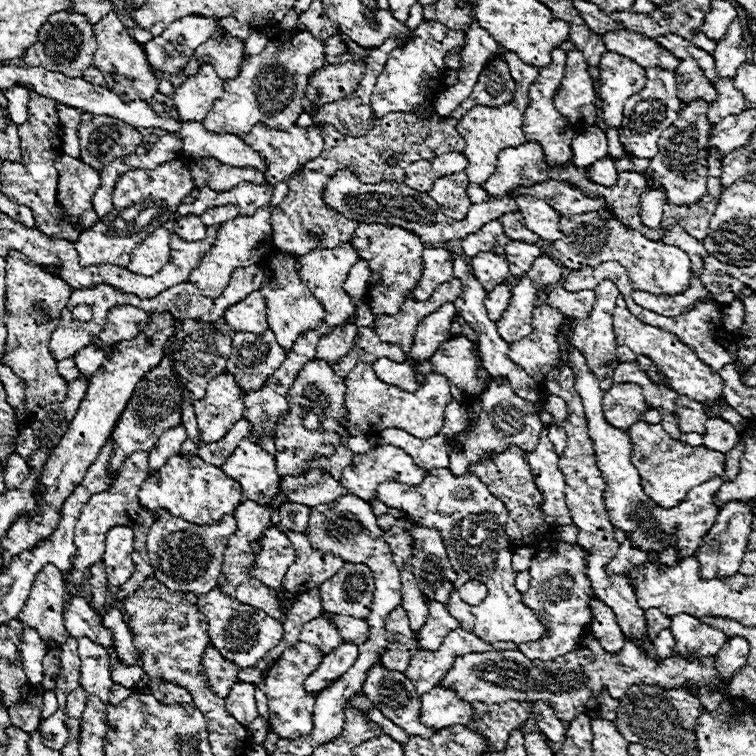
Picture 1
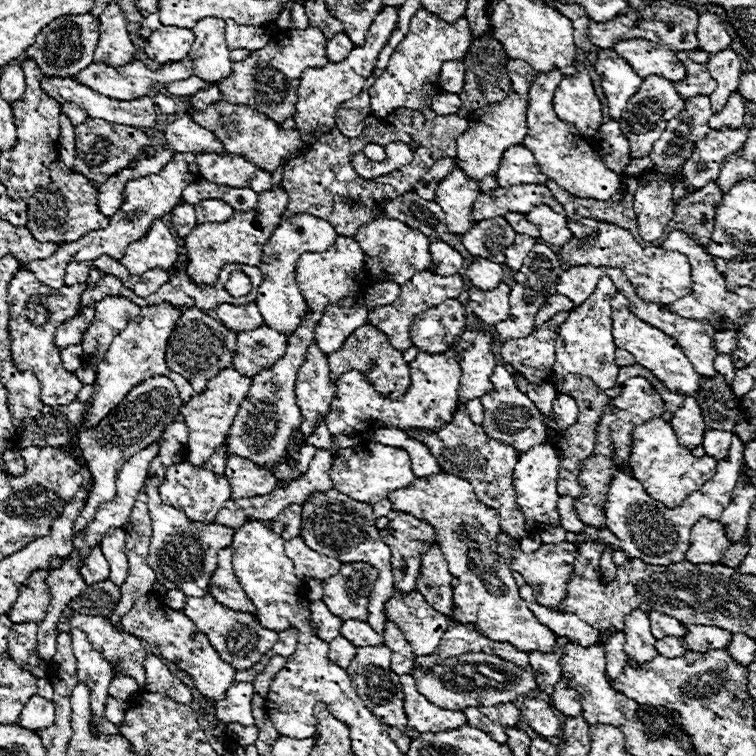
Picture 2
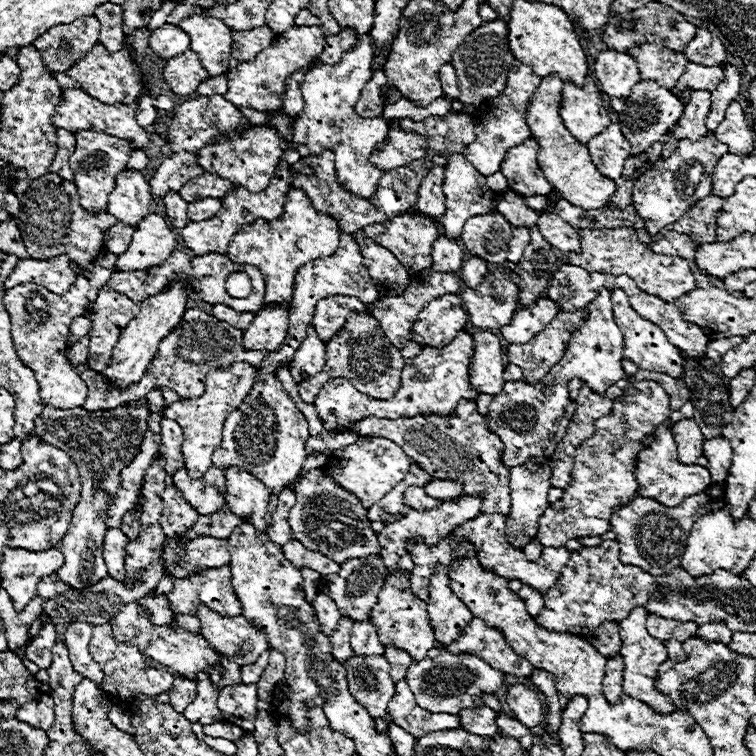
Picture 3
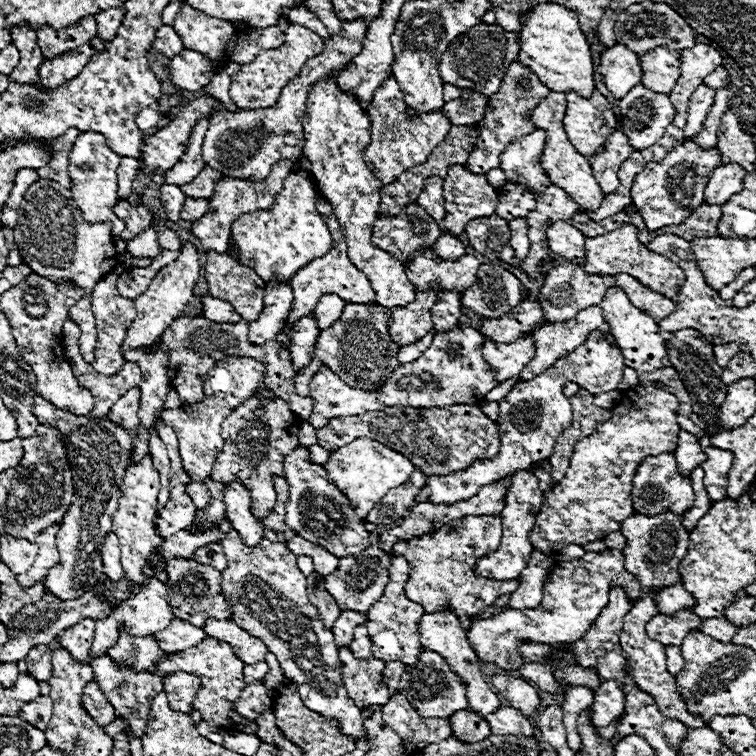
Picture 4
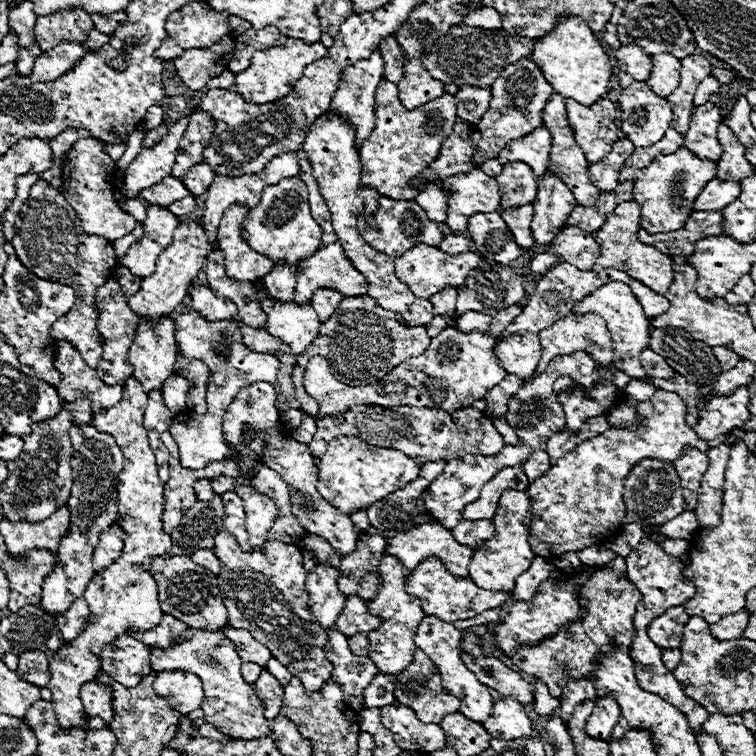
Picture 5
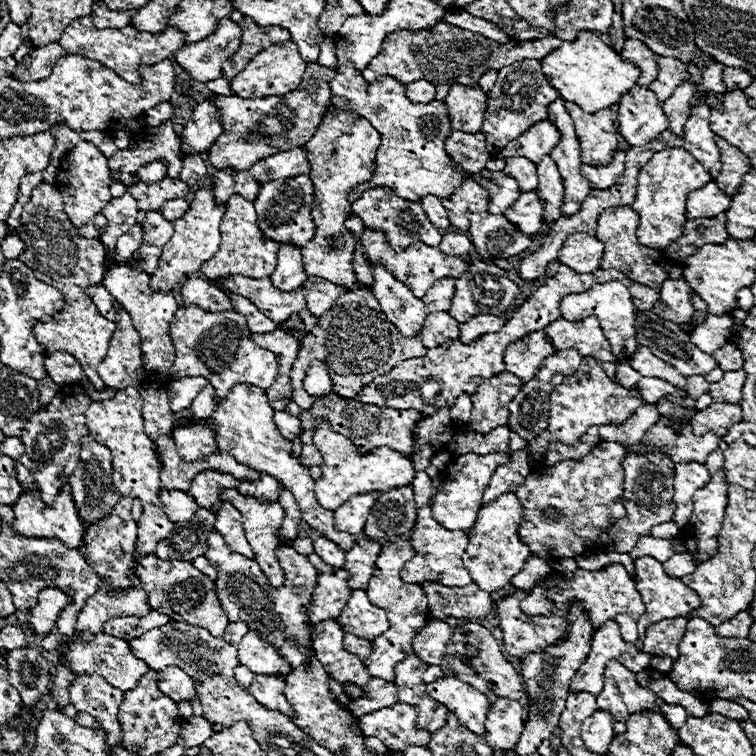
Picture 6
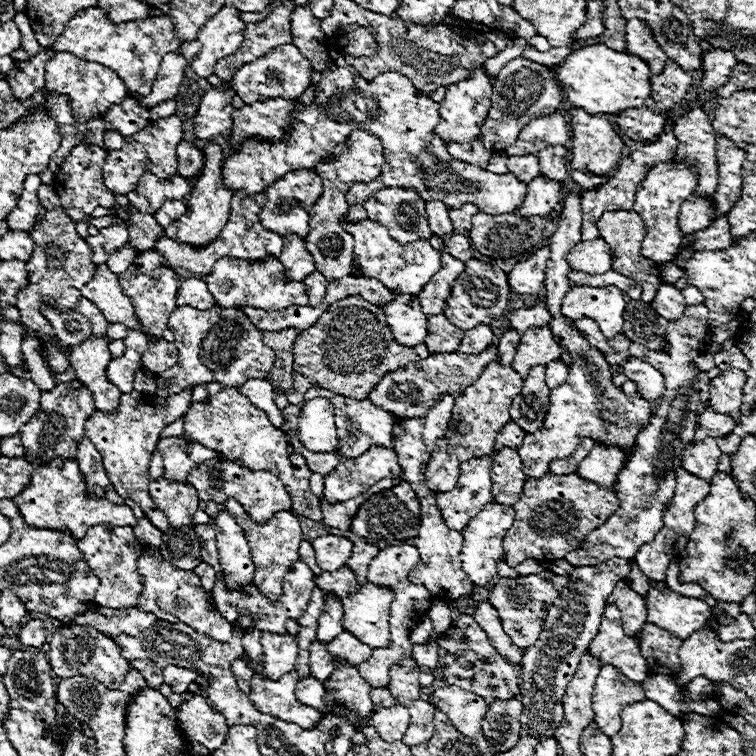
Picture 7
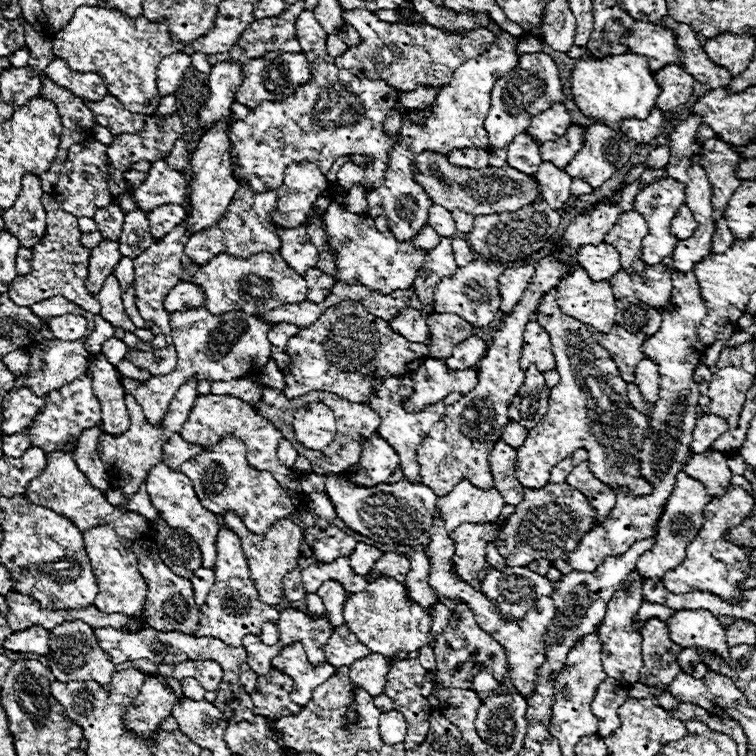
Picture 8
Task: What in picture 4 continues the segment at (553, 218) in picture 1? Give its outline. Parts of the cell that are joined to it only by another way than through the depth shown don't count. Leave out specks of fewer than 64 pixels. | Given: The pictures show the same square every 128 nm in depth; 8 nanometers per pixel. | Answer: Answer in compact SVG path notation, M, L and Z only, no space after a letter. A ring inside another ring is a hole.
M560 220L552 224L552 228L548 228L548 244L552 252L574 264L584 264L586 260L586 236L570 222Z

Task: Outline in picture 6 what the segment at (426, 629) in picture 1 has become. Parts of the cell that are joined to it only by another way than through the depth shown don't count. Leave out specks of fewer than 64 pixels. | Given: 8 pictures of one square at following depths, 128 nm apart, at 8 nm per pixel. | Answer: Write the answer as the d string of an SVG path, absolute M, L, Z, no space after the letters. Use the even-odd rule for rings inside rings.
M406 540L384 542L382 552L376 558L376 568L374 568L372 580L368 582L366 592L374 604L380 604L388 612L390 628L388 628L388 632L384 632L384 636L378 636L372 642L372 656L368 660L364 660L364 666L372 678L382 678L382 680L394 682L394 666L412 654L412 640L426 626L428 600L426 600L422 586L406 584L400 578L400 568L412 558L414 558L414 548Z

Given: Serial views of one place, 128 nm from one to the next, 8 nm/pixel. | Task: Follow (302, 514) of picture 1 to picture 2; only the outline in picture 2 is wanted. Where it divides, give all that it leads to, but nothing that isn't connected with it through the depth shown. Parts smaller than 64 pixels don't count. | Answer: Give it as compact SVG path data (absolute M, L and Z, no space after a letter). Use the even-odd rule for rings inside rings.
M290 504L284 512L280 512L272 520L272 530L278 536L284 536L284 540L292 540L292 536L300 536L300 504Z

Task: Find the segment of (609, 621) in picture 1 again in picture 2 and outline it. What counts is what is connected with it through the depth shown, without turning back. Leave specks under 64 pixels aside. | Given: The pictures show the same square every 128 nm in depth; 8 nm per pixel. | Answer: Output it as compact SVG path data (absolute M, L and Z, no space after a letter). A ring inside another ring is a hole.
M614 630L612 638L602 644L606 652L606 678L614 680L622 674L626 666L626 654L624 654L624 632Z

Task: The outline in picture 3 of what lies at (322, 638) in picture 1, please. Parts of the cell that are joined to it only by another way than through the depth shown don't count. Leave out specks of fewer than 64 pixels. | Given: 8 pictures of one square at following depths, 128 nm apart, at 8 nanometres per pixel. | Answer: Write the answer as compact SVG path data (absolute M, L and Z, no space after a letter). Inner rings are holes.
M318 592L316 598L312 600L312 606L316 608L316 618L320 620L320 628L324 628L324 632L328 632L328 636L336 630L338 620L340 620L340 612L334 604L334 600L330 596L326 596L324 592Z

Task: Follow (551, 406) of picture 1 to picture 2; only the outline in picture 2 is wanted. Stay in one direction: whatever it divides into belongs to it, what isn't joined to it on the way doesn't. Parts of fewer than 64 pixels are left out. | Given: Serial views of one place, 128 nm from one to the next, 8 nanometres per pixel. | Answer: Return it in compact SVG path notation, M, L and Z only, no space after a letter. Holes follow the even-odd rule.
M558 394L556 400L554 400L554 416L556 416L556 422L562 426L562 428L568 428L576 422L578 418L578 404L572 396L568 394Z

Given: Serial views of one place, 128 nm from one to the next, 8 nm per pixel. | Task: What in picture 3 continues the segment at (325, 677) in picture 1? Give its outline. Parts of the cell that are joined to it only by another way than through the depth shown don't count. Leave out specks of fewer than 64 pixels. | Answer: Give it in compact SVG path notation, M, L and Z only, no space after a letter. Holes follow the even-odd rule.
M344 616L344 618L340 618L336 632L332 634L332 654L340 662L344 662L344 658L348 660L348 656L354 656L354 652L350 648L350 634L352 634L352 620L348 616Z

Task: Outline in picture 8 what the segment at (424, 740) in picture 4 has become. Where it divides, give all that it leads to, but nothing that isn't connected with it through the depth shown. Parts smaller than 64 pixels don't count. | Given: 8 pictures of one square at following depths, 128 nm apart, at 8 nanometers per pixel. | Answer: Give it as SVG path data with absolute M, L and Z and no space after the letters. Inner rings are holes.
M392 710L392 712L382 712L380 716L380 736L384 744L398 744L404 742L406 736L406 718Z

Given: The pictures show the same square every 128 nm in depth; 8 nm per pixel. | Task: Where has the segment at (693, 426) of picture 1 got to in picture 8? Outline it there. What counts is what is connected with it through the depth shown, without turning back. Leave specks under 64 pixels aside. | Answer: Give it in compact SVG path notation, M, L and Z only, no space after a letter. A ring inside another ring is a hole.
M680 472L676 478L676 488L672 490L672 496L668 498L668 504L662 512L660 526L658 526L658 536L656 536L656 548L648 552L648 556L640 556L636 572L644 578L662 578L668 570L676 568L684 556L686 556L686 546L696 538L696 532L700 532L702 520L704 520L704 506L712 500L712 496L706 492L704 484L686 476Z

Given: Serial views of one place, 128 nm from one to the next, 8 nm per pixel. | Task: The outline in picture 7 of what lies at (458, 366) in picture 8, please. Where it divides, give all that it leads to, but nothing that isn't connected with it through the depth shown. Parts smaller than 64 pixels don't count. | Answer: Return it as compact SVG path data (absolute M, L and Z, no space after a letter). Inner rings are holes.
M478 324L478 326L472 328L472 330L464 330L464 340L462 340L458 352L462 352L462 354L480 354L480 352L486 350L494 340L496 340L496 336L492 334L490 326Z

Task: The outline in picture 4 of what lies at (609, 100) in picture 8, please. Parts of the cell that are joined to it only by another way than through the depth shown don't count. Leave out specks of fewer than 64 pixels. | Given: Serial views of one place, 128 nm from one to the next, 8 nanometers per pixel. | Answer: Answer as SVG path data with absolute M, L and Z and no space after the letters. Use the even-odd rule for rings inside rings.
M540 4L530 14L524 14L524 28L520 36L520 56L522 64L528 64L548 84L550 90L576 92L582 98L590 98L594 92L594 64L590 44L580 30L578 14L558 6L558 4Z

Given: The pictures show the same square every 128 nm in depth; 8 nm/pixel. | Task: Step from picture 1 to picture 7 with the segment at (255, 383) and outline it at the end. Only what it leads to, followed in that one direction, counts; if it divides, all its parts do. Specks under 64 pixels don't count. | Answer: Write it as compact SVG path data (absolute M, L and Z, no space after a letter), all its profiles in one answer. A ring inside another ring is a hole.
M284 234L284 248L280 254L280 262L286 268L286 276L288 280L304 280L308 274L312 274L314 268L314 260L310 256L310 252L304 248L304 238L296 236L296 234Z

